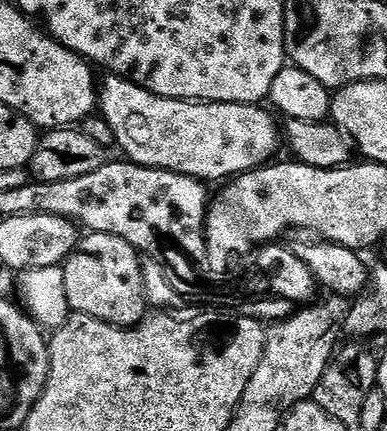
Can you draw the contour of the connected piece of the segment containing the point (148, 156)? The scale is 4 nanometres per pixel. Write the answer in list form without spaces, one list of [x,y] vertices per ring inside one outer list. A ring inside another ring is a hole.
[[[125,77],[105,78],[98,89],[98,113],[114,127],[118,149],[134,165],[181,173],[205,183],[223,182],[269,164],[276,148],[281,148],[281,126],[263,104],[170,99],[154,95]]]

